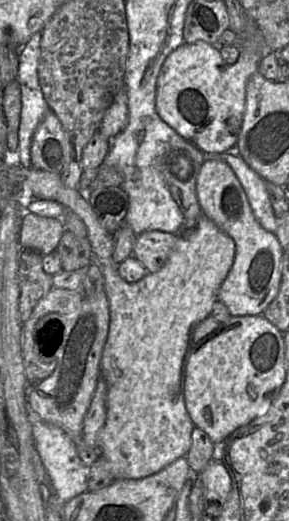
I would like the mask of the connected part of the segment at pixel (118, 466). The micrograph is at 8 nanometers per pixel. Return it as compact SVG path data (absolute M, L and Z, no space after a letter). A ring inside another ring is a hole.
M27 169L28 186L34 199L55 200L69 212L75 213L84 223L93 258L104 277L105 293L109 301L109 332L101 362L101 378L107 384L106 420L99 431L99 450L111 466L116 479L140 479L164 469L175 460L185 457L191 446L194 424L187 412L184 399L186 365L193 349L193 333L198 324L211 315L218 291L227 277L235 257L235 242L203 214L193 228L178 233L178 241L164 266L136 283L126 282L114 261L113 234L99 222L86 193L67 188L61 174Z

